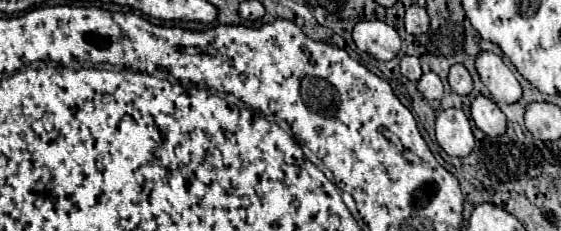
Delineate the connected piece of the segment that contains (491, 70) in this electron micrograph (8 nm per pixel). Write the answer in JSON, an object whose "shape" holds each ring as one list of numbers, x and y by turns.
{"shape":[[481,52,475,60,475,68,495,100,513,104,521,98,521,86,501,56,493,52]]}

